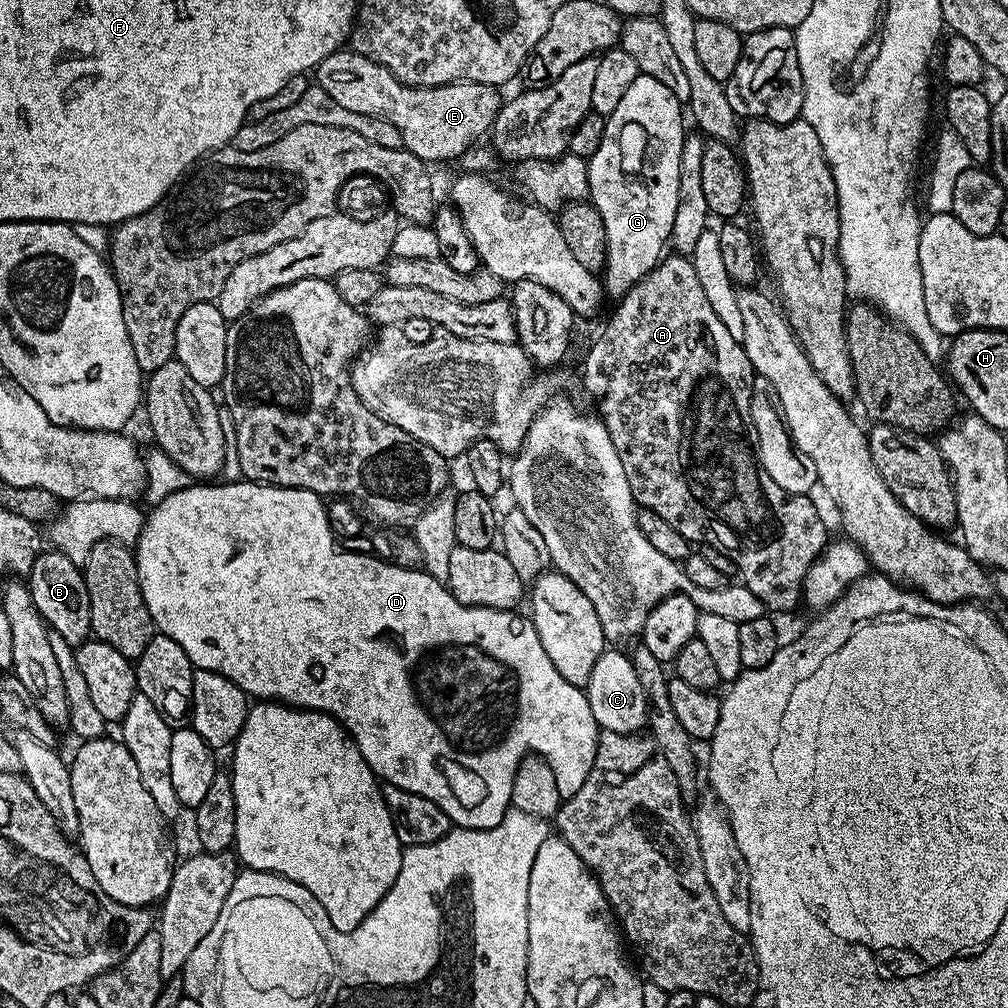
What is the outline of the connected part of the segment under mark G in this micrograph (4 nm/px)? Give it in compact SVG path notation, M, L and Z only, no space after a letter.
M643 74L622 94L622 102L607 117L602 128L600 144L588 160L588 190L591 203L604 223L606 252L612 255L612 268L602 268L608 273L604 288L626 286L627 280L638 276L643 279L661 259L664 243L669 243L674 226L674 214L680 197L680 159L686 139L684 116L680 113L681 101L662 82Z

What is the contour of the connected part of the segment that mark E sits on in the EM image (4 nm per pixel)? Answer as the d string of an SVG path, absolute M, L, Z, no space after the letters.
M341 50L327 56L324 61L316 65L314 80L319 88L330 94L330 98L334 98L334 102L338 102L343 111L371 116L377 121L389 120L400 131L400 136L404 139L403 147L425 162L452 160L455 156L456 159L463 157L464 153L479 141L476 139L491 129L496 114L502 107L502 99L500 100L499 94L496 93L499 91L491 84L461 82L439 84L437 88L414 88L401 84L398 78L394 78L394 74L390 74L390 70L375 64L372 60L367 60L362 53L355 50Z

